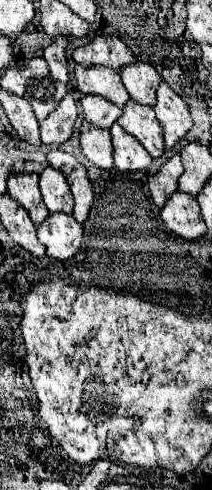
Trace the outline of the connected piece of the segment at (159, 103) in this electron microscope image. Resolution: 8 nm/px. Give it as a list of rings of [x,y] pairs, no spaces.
[[[162,81],[156,91],[154,111],[164,129],[164,143],[168,149],[172,149],[192,127],[188,105]]]

